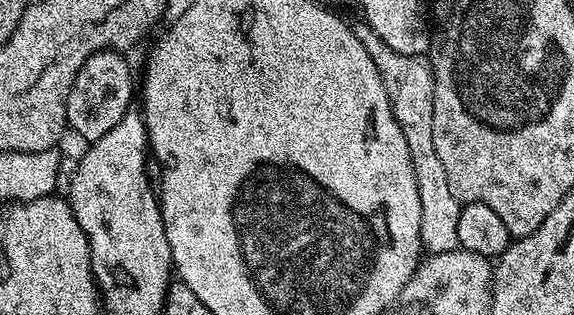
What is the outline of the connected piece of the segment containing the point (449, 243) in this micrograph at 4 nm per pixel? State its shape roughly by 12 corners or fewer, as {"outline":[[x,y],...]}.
{"outline":[[360,20],[422,200],[420,245],[460,249],[462,203],[434,148],[434,72]]}

